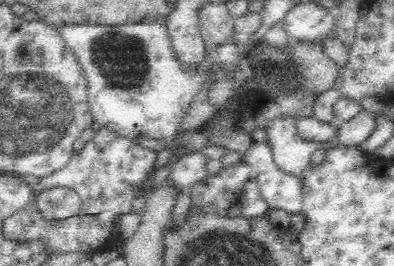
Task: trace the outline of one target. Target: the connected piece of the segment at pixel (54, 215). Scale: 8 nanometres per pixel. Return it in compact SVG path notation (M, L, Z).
M50 187L40 194L40 211L49 219L65 219L81 213L81 196L70 187Z

